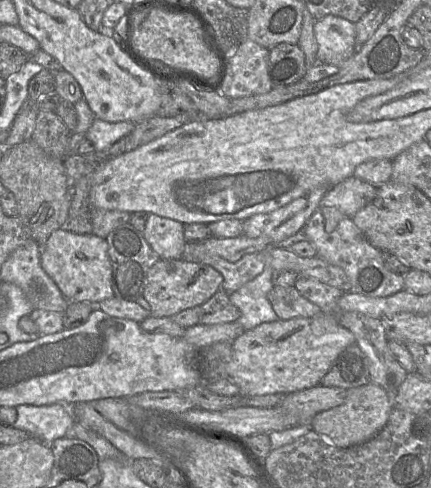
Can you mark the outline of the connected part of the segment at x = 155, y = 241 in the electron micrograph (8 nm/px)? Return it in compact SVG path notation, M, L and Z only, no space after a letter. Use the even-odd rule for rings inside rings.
M149 214L142 234L160 259L181 259L187 245L184 227L177 220Z

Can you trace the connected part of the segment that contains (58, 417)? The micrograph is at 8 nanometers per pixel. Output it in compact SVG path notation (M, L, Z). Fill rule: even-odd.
M63 403L45 406L22 404L15 408L18 417L12 426L44 443L65 437L75 422L71 405Z

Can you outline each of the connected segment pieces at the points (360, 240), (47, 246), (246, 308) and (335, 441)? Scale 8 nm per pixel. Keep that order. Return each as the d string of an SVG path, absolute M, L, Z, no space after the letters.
M319 208L305 225L303 235L314 245L318 257L344 270L351 283L350 292L368 297L388 297L405 290L405 276L395 274L386 267L382 251L368 241L350 217L341 220L332 232L327 232L325 218Z
M62 228L47 238L40 255L41 266L69 302L99 303L114 296L112 267L105 239L94 234L81 235Z
M266 264L263 272L230 294L230 300L241 312L237 322L245 331L262 323L280 320L269 300L273 288L274 270Z
M368 383L348 389L344 403L317 414L312 419L311 426L334 446L352 447L375 437L387 424L393 408L393 396L390 396L381 386Z

